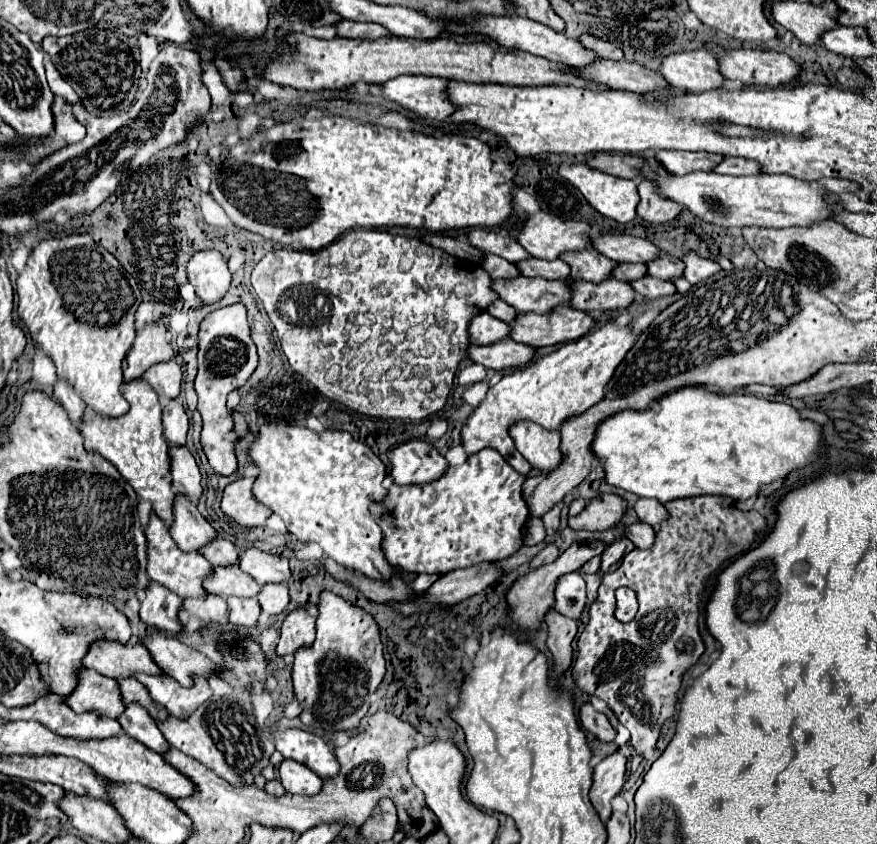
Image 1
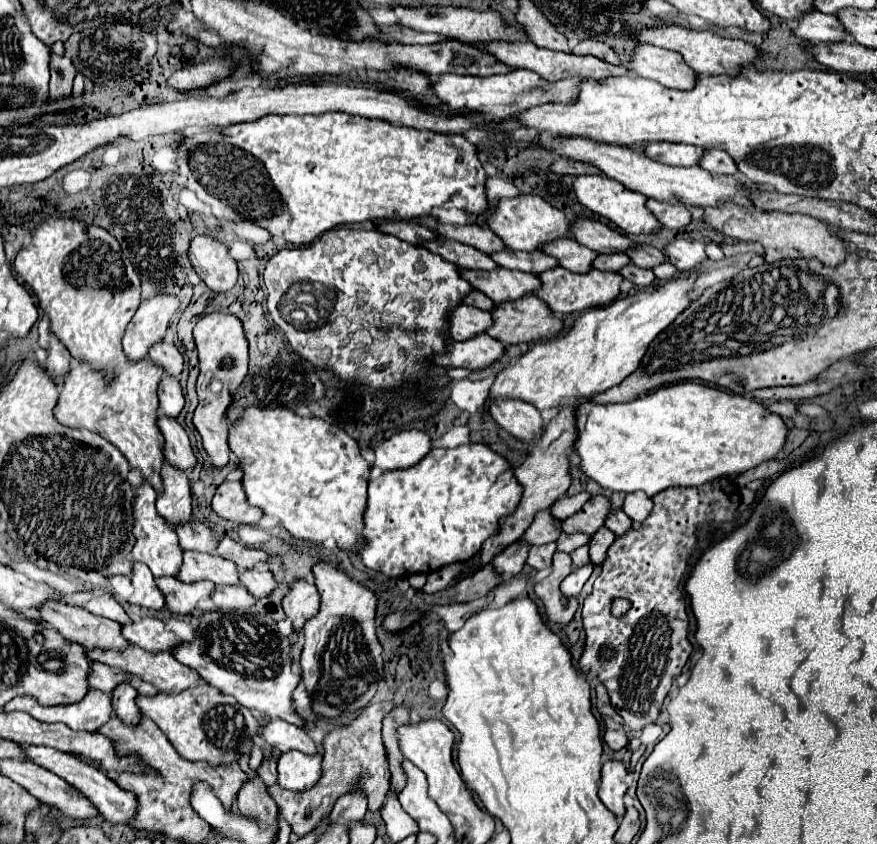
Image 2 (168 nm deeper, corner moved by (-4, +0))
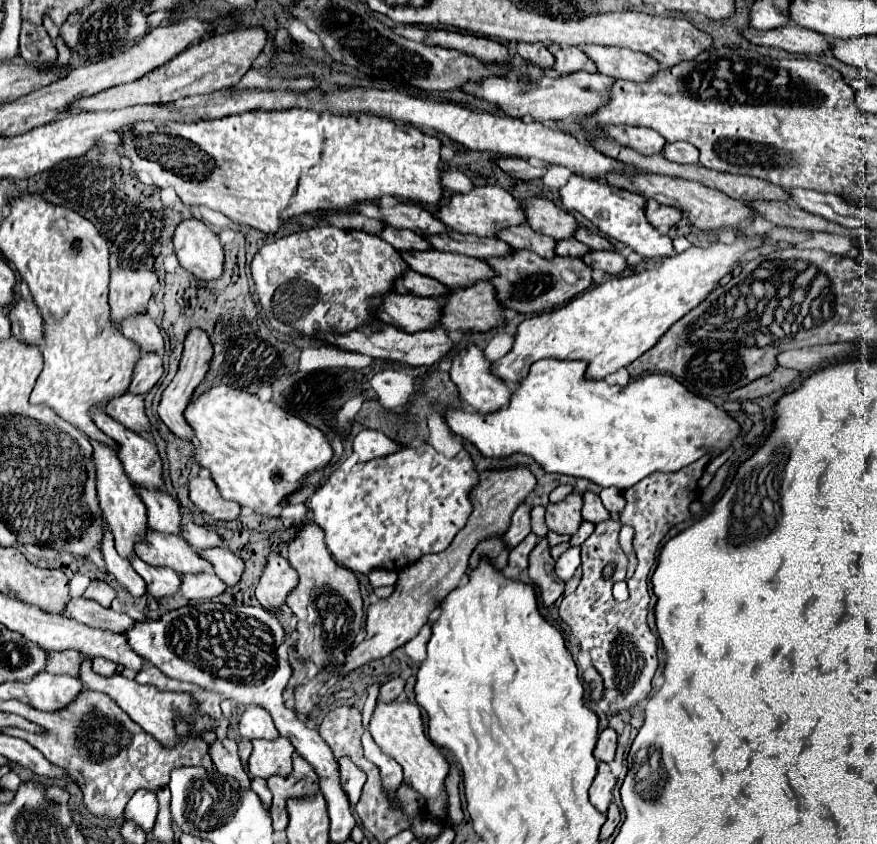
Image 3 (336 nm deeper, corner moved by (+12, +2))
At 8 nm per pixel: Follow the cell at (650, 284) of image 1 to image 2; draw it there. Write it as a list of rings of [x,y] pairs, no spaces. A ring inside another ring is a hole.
[[[626,265],[626,267],[622,267],[620,271],[618,271],[624,279],[628,279],[628,281],[632,281],[634,285],[638,285],[638,287],[646,287],[646,285],[650,285],[656,277],[654,277],[654,273],[652,273],[652,269],[640,269],[640,267],[636,267],[636,265]]]

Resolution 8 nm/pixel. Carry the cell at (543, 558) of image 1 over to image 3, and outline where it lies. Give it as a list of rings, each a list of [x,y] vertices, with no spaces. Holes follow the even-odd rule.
[[[530,533],[530,535],[520,543],[520,547],[516,547],[516,549],[510,551],[510,555],[508,555],[508,565],[514,567],[514,569],[524,571],[524,569],[528,567],[528,555],[532,553],[532,547],[534,547],[538,541],[540,541],[540,539],[538,539],[534,533]]]

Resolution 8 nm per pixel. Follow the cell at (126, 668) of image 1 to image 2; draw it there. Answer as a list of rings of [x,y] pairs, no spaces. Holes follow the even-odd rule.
[[[48,599],[44,605],[38,607],[40,617],[54,625],[60,635],[66,639],[92,649],[126,649],[130,643],[124,641],[120,633],[120,623],[110,621],[106,617],[94,615],[78,605],[68,605],[58,599]]]

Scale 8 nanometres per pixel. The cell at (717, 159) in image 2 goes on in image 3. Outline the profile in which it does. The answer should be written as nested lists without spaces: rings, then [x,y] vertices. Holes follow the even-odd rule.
[[[666,143],[664,157],[674,163],[698,163],[698,151],[690,143]]]

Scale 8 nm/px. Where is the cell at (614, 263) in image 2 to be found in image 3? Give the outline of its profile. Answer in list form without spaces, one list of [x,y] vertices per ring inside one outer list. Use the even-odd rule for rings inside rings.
[[[564,239],[564,241],[558,241],[556,243],[556,253],[560,257],[584,257],[588,251],[588,247],[584,247],[584,243],[576,241],[576,239]]]

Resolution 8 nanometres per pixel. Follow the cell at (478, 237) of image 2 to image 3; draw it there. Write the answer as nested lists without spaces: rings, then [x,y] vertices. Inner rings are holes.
[[[400,203],[394,209],[382,209],[384,221],[396,229],[410,229],[422,237],[426,235],[444,235],[448,233],[448,227],[440,223],[430,211],[426,211],[420,205],[412,203]]]

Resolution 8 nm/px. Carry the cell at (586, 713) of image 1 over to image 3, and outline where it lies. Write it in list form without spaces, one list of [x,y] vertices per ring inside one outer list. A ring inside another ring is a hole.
[[[606,727],[598,737],[598,743],[596,743],[596,749],[594,749],[594,757],[598,761],[610,763],[614,759],[614,751],[616,751],[616,731]]]

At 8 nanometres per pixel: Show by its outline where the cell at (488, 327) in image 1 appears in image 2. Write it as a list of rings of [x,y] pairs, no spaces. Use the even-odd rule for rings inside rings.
[[[460,305],[452,313],[448,313],[450,323],[450,337],[454,341],[466,341],[478,333],[484,333],[488,325],[492,325],[492,319],[488,317],[488,311]]]

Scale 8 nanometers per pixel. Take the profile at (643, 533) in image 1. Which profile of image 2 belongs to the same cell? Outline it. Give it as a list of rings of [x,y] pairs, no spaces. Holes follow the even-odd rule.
[[[616,509],[616,511],[610,511],[610,513],[608,513],[604,525],[606,525],[614,535],[620,535],[620,533],[626,533],[626,531],[632,527],[632,519],[630,519],[624,511]]]

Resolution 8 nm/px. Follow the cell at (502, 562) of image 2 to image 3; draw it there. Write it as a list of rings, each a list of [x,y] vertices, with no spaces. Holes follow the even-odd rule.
[[[520,505],[512,515],[510,529],[504,533],[504,543],[508,543],[508,549],[518,547],[528,533],[530,533],[530,509]]]

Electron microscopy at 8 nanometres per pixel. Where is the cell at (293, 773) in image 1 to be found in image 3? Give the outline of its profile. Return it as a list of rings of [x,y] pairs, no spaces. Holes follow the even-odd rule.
[[[278,737],[276,741],[264,741],[256,739],[254,751],[248,761],[248,771],[252,777],[262,777],[268,779],[272,775],[288,777],[292,773],[292,755],[294,747],[288,743],[288,739]]]

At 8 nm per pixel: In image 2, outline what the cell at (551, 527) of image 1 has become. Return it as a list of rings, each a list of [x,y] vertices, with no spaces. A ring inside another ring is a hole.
[[[562,533],[562,535],[560,535],[560,539],[556,541],[556,545],[558,545],[558,551],[566,551],[566,553],[572,553],[574,549],[578,549],[578,547],[582,547],[582,545],[588,544],[589,540],[590,537],[584,533]]]

